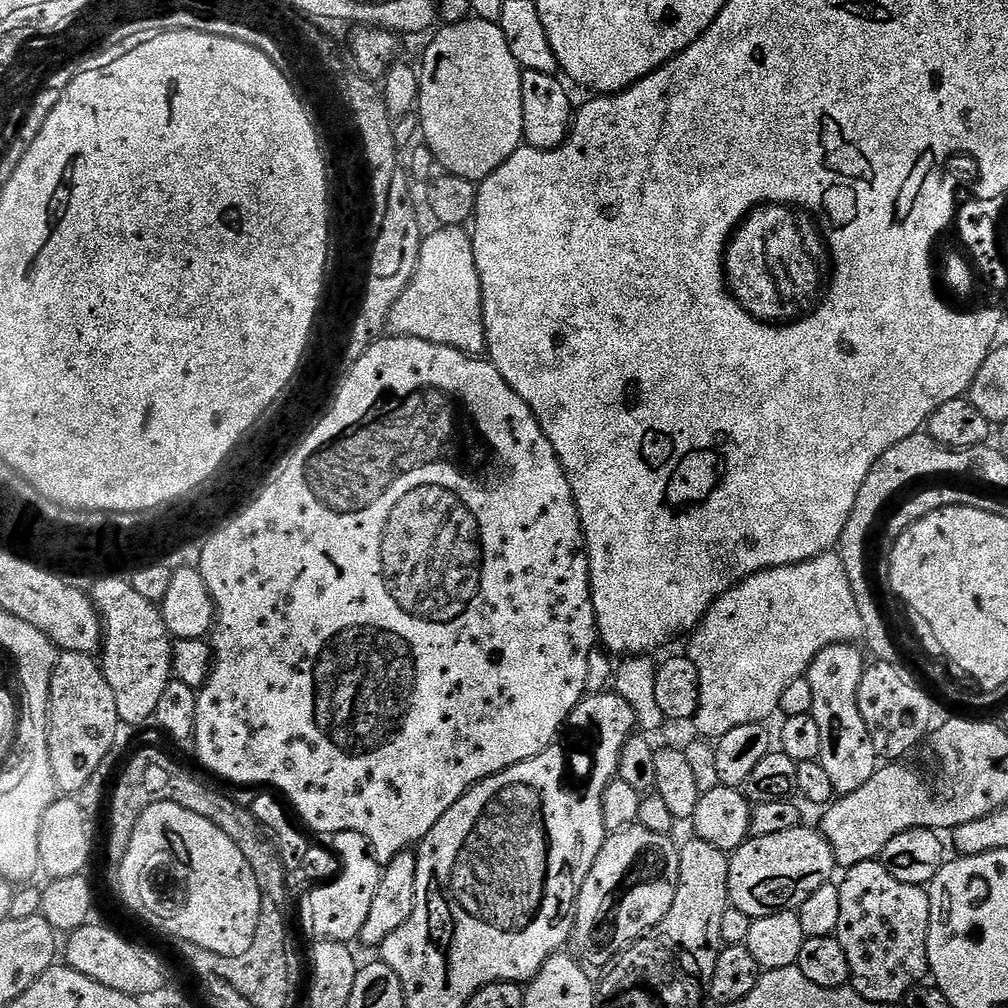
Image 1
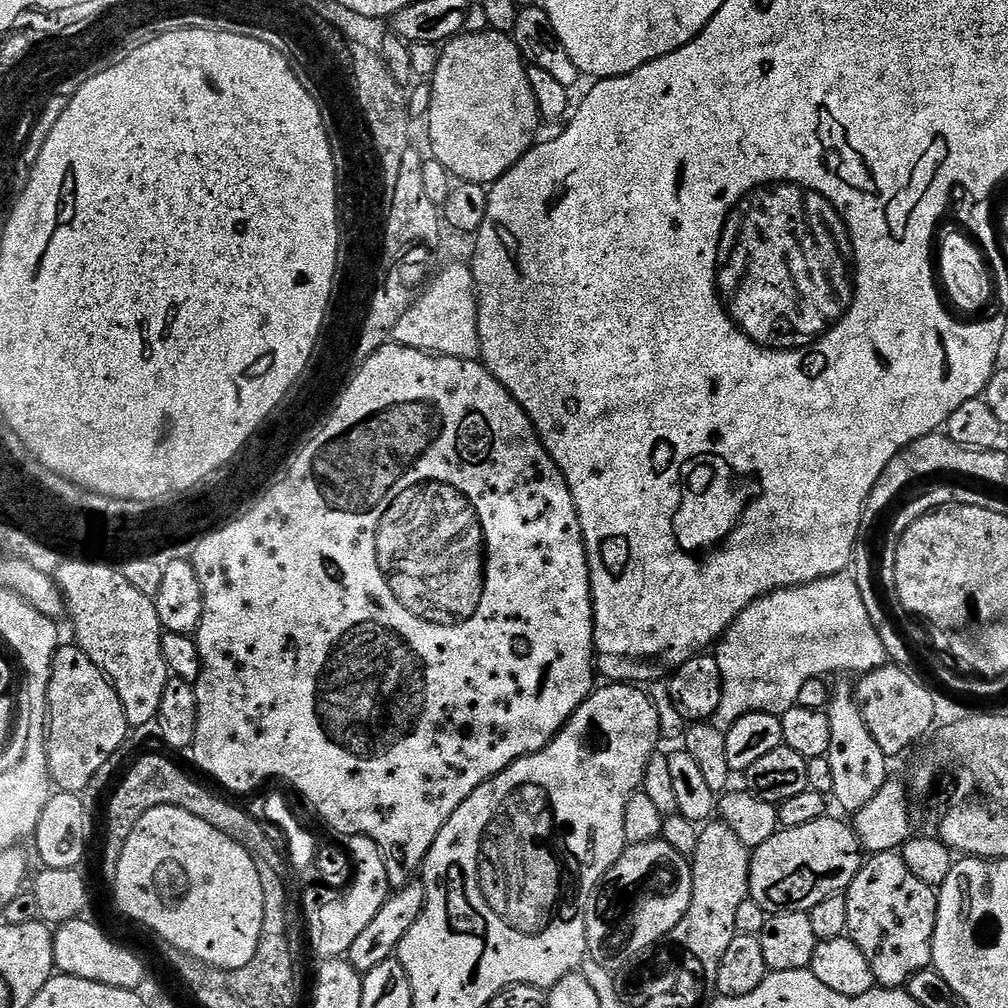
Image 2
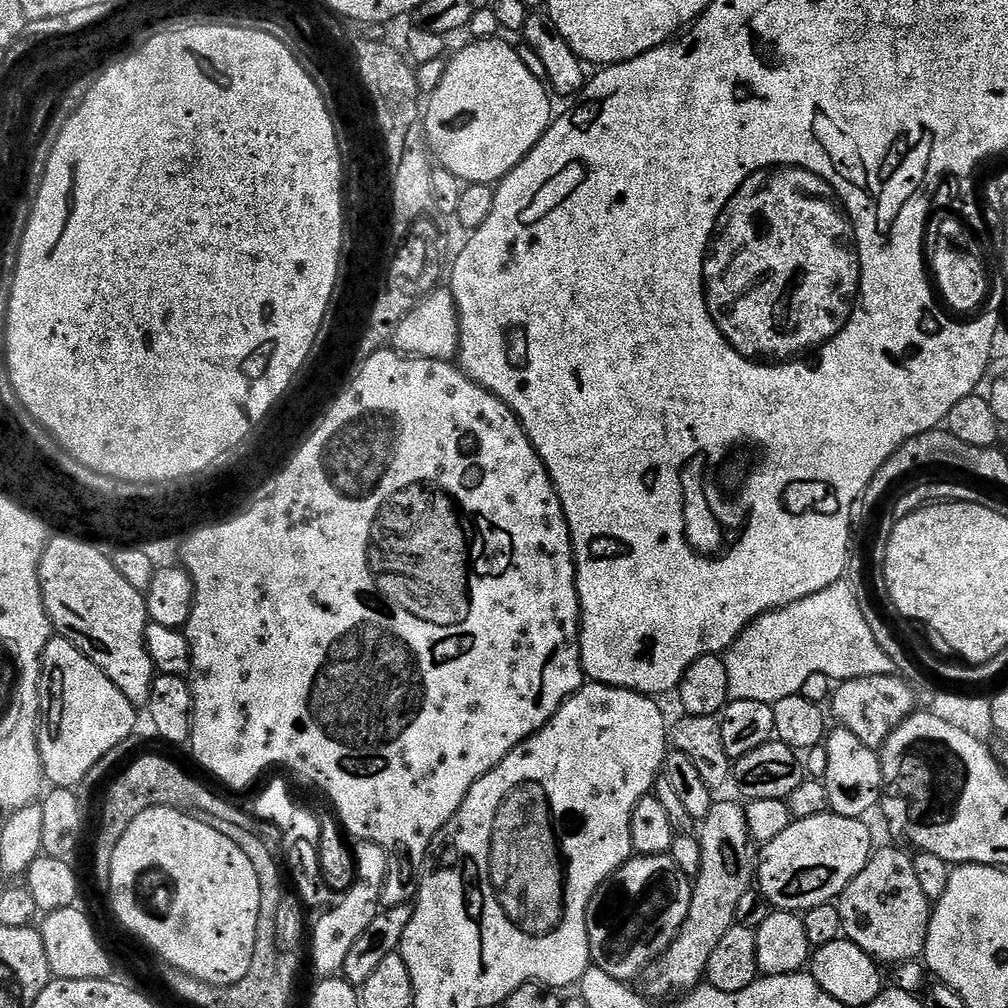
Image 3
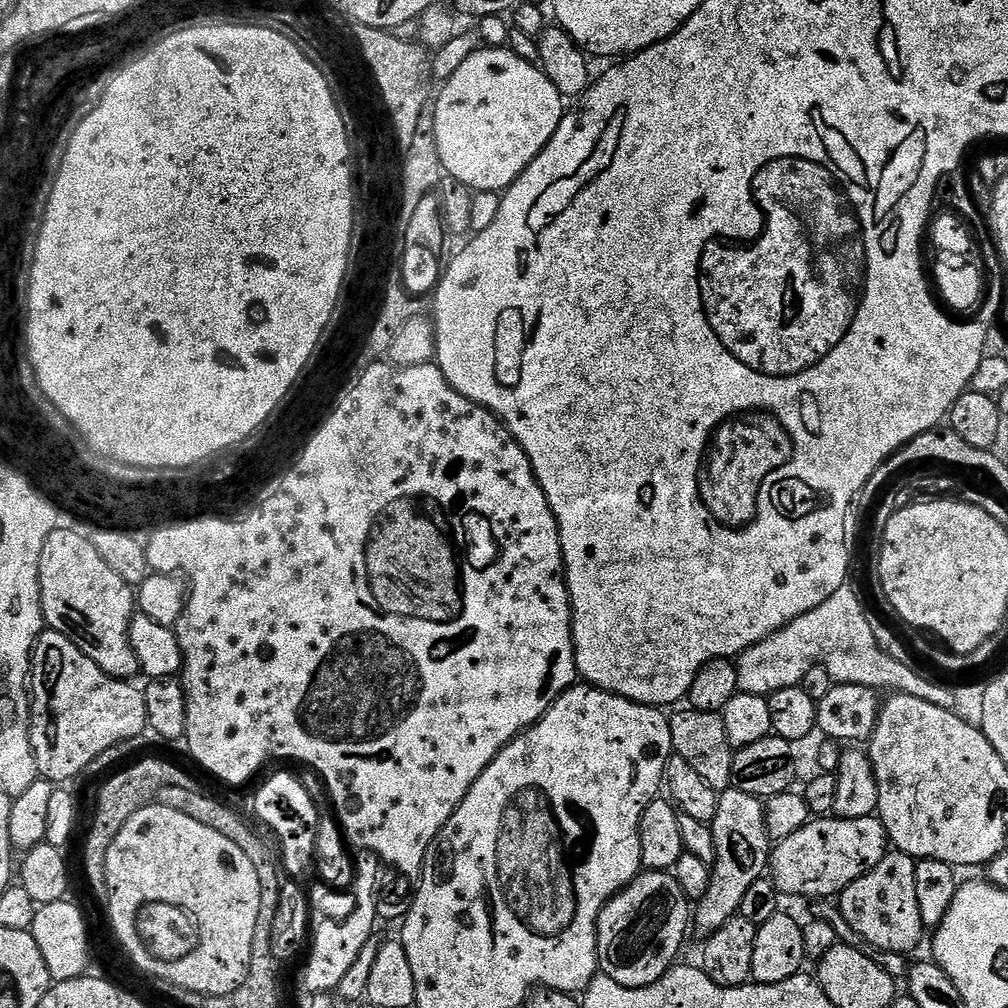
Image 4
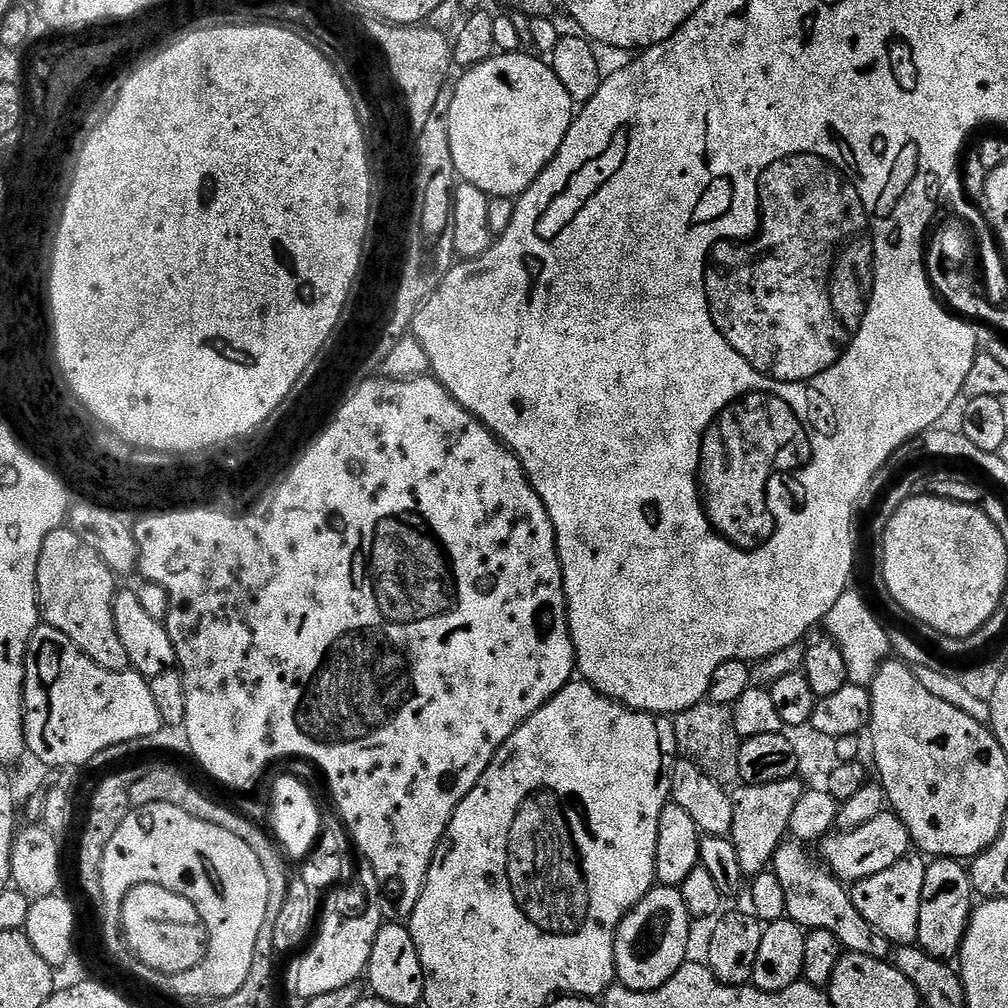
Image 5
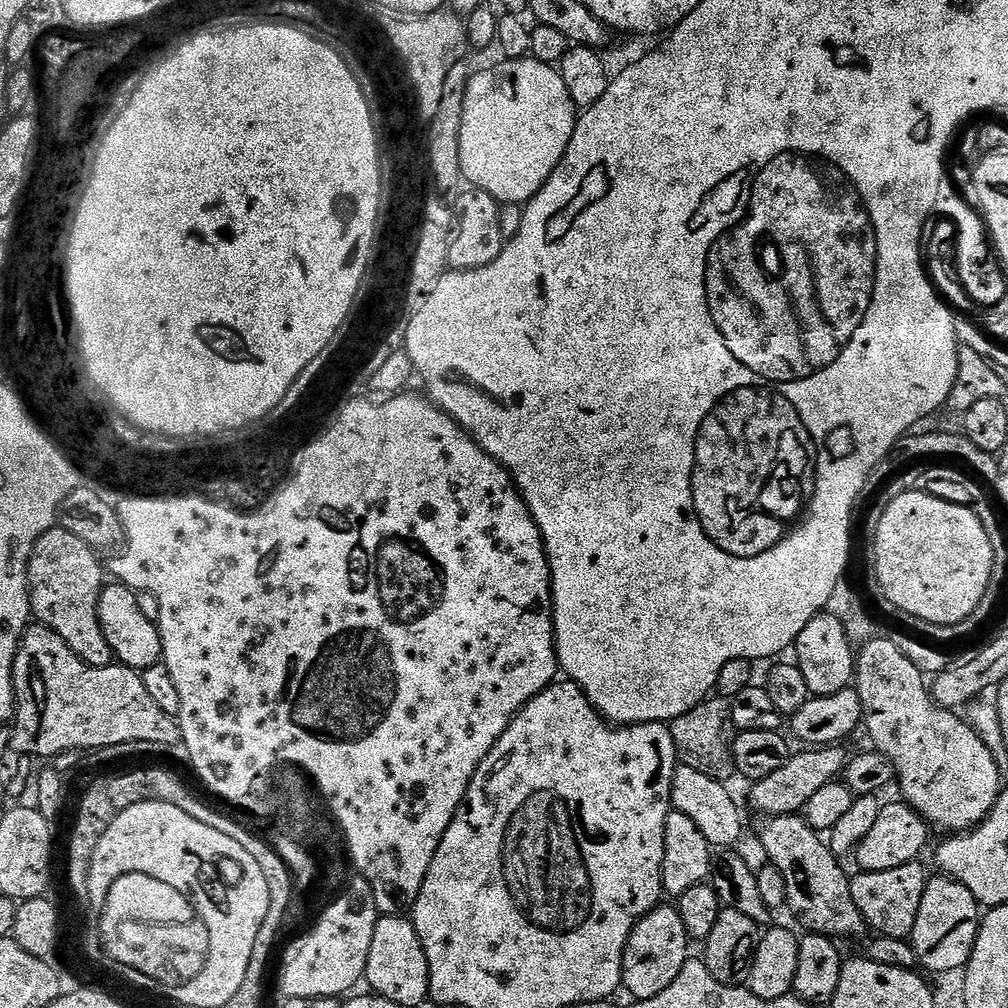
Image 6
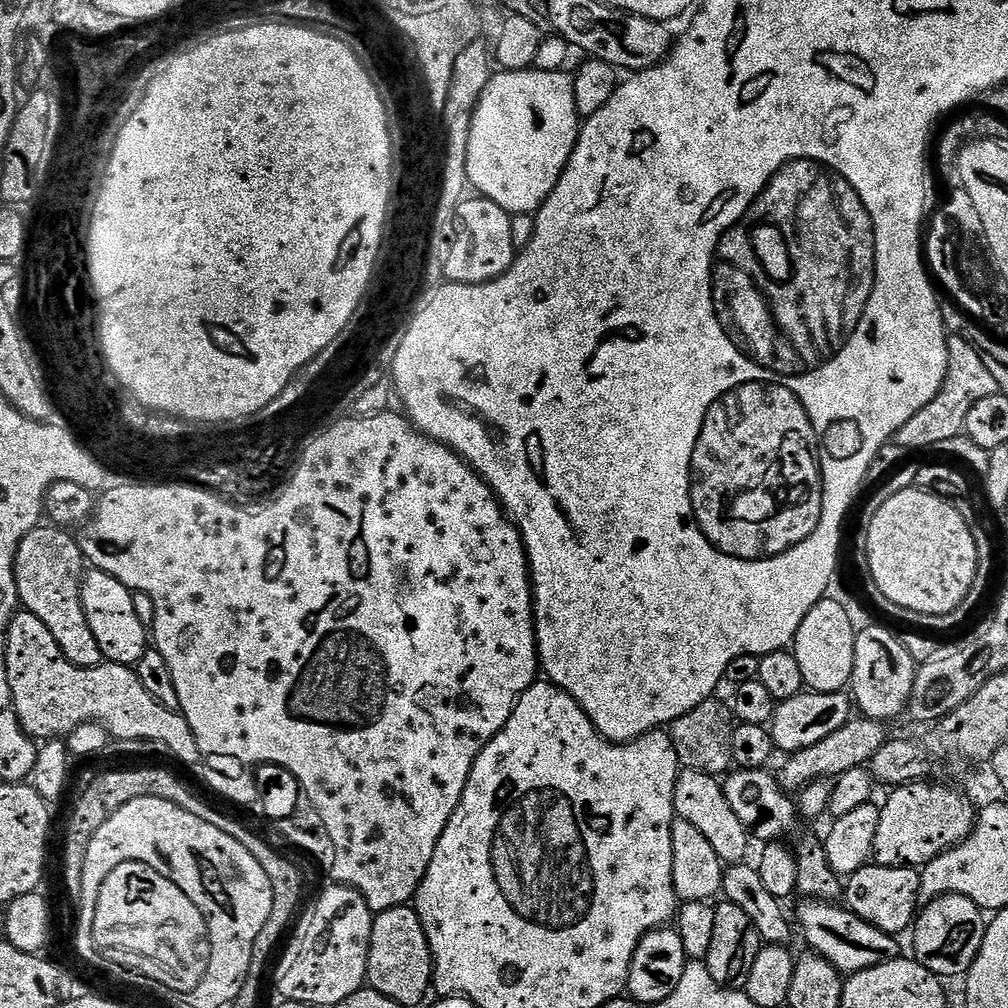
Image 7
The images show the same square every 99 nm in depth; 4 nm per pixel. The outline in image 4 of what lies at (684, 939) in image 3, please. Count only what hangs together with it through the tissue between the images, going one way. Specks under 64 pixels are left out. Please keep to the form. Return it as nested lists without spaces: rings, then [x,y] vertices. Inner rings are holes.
[[[734,787],[725,789],[719,793],[719,797],[718,814],[710,825],[716,851],[716,861],[711,865],[710,890],[706,890],[694,908],[695,927],[697,924],[704,934],[711,934],[726,926],[726,922],[739,913],[746,890],[750,890],[750,886],[765,875],[774,847],[773,841],[768,839],[764,813],[766,804],[761,797],[751,796]]]

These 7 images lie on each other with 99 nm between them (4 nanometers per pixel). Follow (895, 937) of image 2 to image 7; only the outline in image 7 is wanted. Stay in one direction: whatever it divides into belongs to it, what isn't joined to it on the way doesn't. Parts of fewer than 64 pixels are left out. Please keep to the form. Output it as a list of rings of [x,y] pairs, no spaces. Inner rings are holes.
[[[869,862],[862,870],[847,877],[842,888],[842,896],[849,912],[858,918],[870,922],[878,930],[899,937],[900,932],[907,933],[913,927],[918,915],[920,899],[920,874],[914,868],[895,868]]]

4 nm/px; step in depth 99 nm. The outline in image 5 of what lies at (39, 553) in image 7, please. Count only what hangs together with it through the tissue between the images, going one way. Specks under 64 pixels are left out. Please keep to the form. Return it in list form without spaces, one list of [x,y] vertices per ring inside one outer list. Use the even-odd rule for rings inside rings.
[[[61,526],[44,539],[42,554],[38,558],[36,594],[40,598],[43,623],[62,630],[86,658],[93,660],[111,672],[122,672],[129,667],[122,638],[114,626],[114,602],[118,591],[117,577],[112,571],[74,534],[71,528]]]

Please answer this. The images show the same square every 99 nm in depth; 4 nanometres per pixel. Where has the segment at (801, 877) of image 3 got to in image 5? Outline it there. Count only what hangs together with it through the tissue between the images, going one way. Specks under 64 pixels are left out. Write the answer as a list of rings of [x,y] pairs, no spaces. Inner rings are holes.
[[[891,810],[880,812],[870,822],[861,828],[836,830],[819,841],[818,856],[826,865],[829,872],[833,872],[839,880],[855,882],[862,878],[870,878],[870,874],[878,874],[894,866],[903,856],[909,855],[913,847],[908,827],[901,822],[896,813]]]

